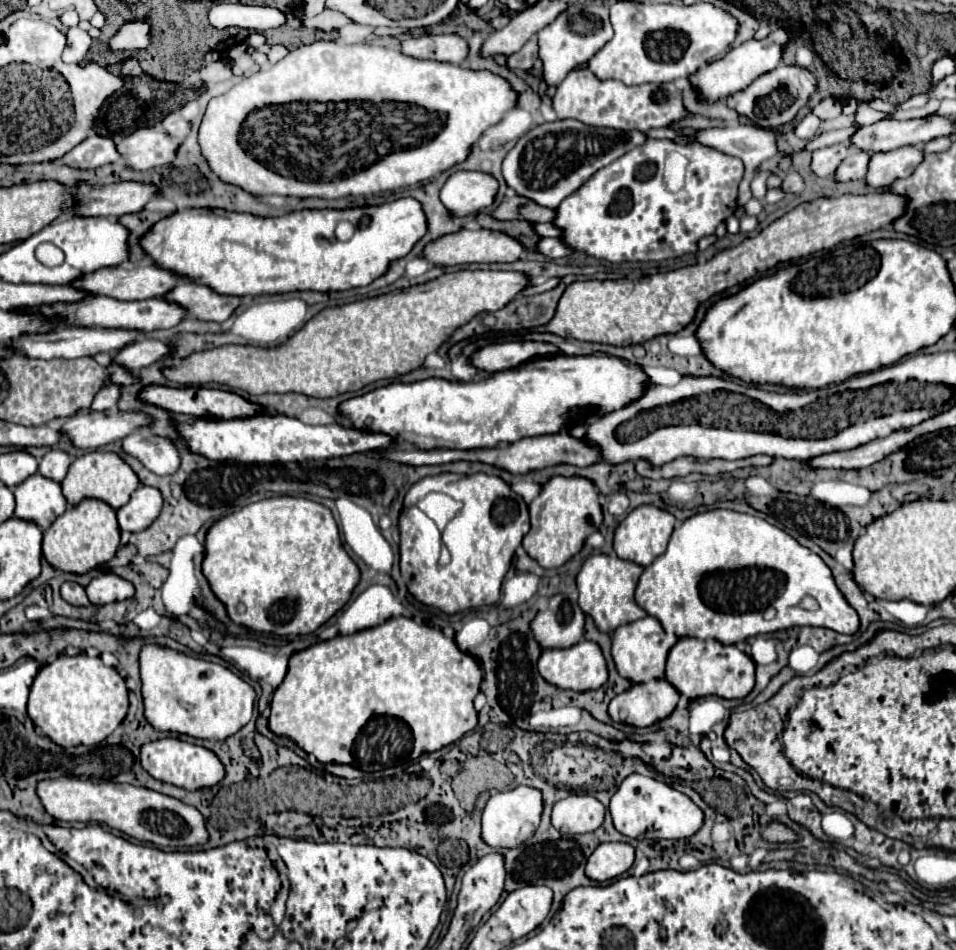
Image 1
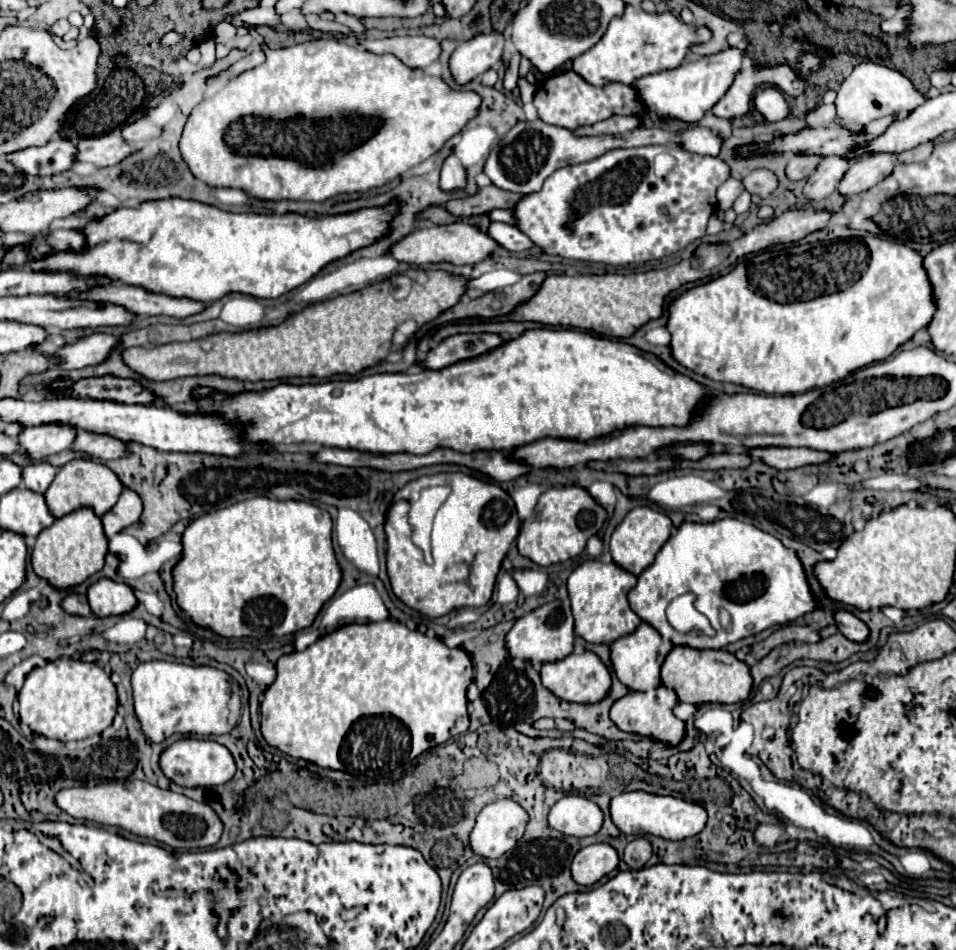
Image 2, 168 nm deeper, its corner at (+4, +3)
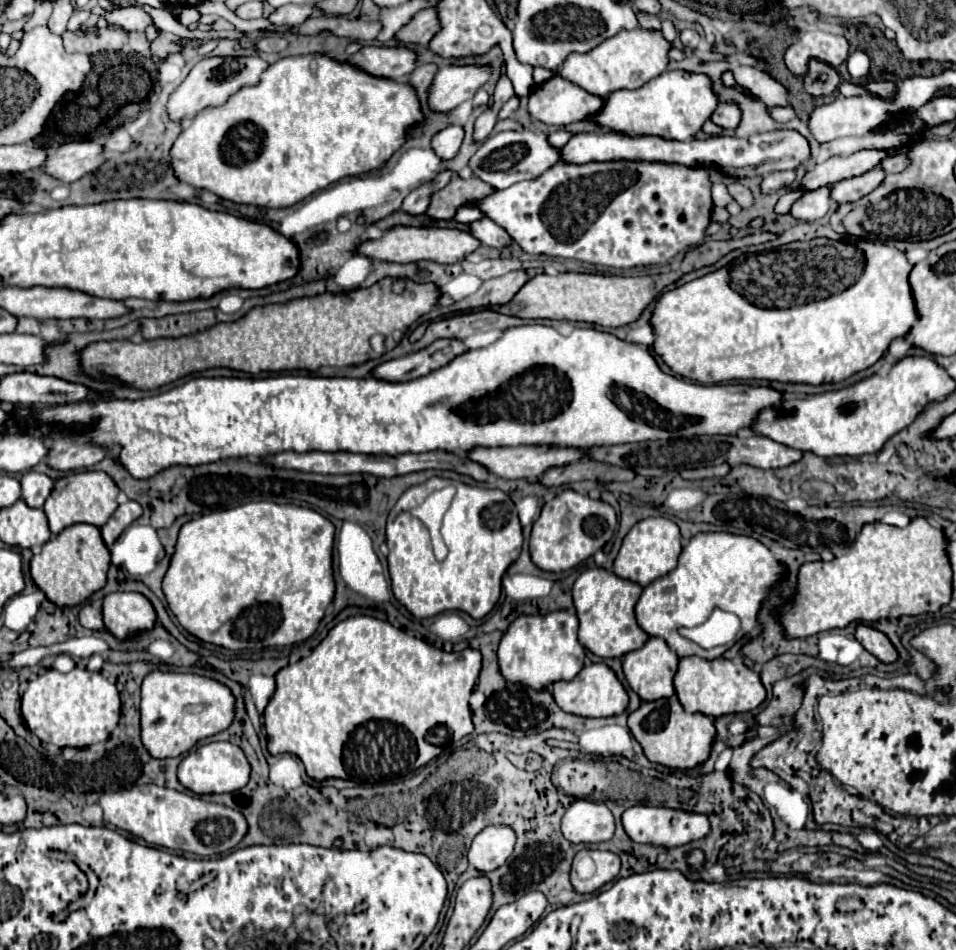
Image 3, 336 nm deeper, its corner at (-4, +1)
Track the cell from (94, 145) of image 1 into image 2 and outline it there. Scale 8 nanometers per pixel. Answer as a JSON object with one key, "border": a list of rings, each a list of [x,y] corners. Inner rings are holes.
{"border":[[[56,134],[46,146],[14,152],[10,154],[10,160],[14,162],[14,166],[32,176],[60,174],[70,170],[76,162],[76,146],[64,136]]]}

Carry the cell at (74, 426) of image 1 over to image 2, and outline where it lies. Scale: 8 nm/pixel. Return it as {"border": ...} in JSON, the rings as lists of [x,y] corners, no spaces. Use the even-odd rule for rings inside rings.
{"border":[[[40,424],[26,428],[18,436],[22,450],[34,460],[72,448],[72,440],[76,440],[76,428],[68,424]]]}

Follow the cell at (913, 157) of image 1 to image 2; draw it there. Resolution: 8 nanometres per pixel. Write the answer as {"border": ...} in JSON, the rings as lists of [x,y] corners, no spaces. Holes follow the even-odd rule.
{"border":[[[866,152],[850,164],[838,190],[846,196],[864,192],[876,186],[878,182],[882,182],[894,170],[896,164],[898,164],[898,156],[888,156],[886,152],[880,154]]]}

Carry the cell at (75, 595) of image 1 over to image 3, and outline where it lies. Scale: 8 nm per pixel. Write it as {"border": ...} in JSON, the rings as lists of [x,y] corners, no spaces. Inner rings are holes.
{"border":[[[84,606],[80,610],[80,624],[84,628],[90,628],[90,630],[104,630],[102,610],[100,608],[94,608],[94,606]]]}

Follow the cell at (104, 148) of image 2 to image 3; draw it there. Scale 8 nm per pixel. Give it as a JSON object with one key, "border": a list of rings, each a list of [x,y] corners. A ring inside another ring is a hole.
{"border":[[[68,142],[50,150],[40,170],[62,182],[76,182],[104,162],[102,154],[100,142]]]}

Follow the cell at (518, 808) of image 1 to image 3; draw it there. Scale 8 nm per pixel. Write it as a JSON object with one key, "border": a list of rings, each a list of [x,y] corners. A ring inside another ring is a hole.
{"border":[[[488,826],[474,838],[468,850],[468,864],[480,870],[482,874],[492,872],[508,860],[508,856],[514,850],[514,842],[516,834],[512,832],[512,828]]]}

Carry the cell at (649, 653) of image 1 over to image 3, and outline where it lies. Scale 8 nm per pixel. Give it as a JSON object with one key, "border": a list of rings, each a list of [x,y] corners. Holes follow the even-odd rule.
{"border":[[[650,638],[640,650],[628,652],[622,658],[624,676],[630,688],[646,702],[670,698],[674,690],[674,674],[678,656],[660,638]]]}

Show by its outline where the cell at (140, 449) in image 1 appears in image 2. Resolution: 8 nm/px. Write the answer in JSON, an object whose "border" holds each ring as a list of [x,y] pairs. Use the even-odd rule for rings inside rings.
{"border":[[[78,430],[78,436],[74,440],[72,450],[86,452],[86,454],[100,458],[100,460],[130,456],[128,442],[116,440],[114,436],[100,436],[100,434],[94,434],[94,432],[80,432],[80,430]]]}

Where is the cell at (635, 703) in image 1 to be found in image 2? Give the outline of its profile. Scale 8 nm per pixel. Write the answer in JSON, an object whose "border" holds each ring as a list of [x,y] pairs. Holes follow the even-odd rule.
{"border":[[[660,684],[658,688],[652,688],[648,692],[628,692],[626,696],[618,698],[610,708],[610,720],[624,732],[652,736],[664,744],[676,746],[684,738],[684,722],[672,714],[672,706],[676,704],[678,698],[672,692],[672,688]]]}

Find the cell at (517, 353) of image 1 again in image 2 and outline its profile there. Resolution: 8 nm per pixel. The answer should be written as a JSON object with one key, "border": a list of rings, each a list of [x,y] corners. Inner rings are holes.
{"border":[[[456,334],[440,342],[438,348],[430,350],[426,360],[420,362],[420,366],[430,370],[440,370],[456,362],[492,352],[492,348],[498,348],[504,342],[506,340],[498,334]]]}

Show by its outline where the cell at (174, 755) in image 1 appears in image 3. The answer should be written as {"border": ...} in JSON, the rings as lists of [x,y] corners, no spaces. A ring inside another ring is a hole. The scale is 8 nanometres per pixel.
{"border":[[[210,742],[192,750],[178,766],[178,780],[184,788],[192,790],[194,794],[222,794],[222,792],[236,792],[248,784],[250,778],[250,764],[244,752],[230,744],[230,742]]]}

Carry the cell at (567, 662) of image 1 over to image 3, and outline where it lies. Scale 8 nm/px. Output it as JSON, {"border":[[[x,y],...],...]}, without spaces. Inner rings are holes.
{"border":[[[604,662],[584,666],[582,672],[570,682],[556,682],[552,686],[552,694],[554,694],[556,704],[564,712],[570,712],[570,714],[576,714],[582,718],[618,716],[618,714],[624,714],[628,708],[628,694],[624,690],[624,686],[620,684],[616,674]]]}

